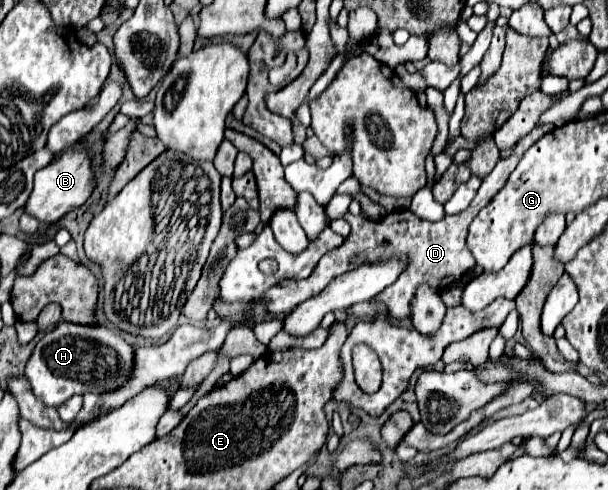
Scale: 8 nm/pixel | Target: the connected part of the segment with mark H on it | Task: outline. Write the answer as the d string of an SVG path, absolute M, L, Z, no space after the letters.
M61 321L37 341L27 361L25 375L29 375L27 379L39 401L49 407L59 407L73 395L83 395L87 391L105 393L123 385L131 371L131 357L133 347L107 327L85 327Z

